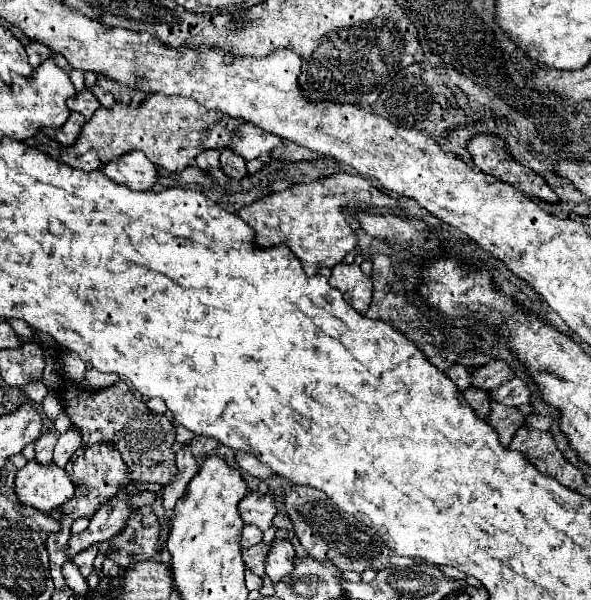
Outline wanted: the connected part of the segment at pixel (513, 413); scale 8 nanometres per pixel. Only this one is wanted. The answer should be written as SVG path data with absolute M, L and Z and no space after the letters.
M491 402L489 424L491 424L491 426L497 430L497 432L499 432L499 440L501 440L501 444L503 444L503 446L509 446L509 442L513 440L515 430L517 430L517 428L521 428L521 426L525 424L527 416L531 416L531 414L525 414L525 412L521 412L521 410L513 410L511 406L501 406L499 402Z

